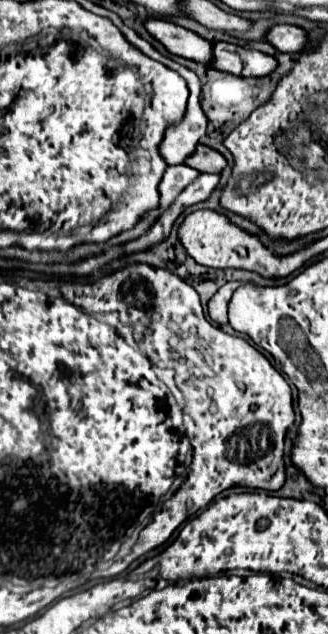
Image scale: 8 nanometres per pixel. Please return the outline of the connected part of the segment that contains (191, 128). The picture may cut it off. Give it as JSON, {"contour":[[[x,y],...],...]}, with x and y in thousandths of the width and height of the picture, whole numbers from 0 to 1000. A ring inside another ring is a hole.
{"contour":[[[579,145],[561,186],[518,199],[488,227],[488,246],[512,262],[555,259],[561,246],[591,240],[604,221],[628,211],[634,189],[610,170],[610,145]]]}

